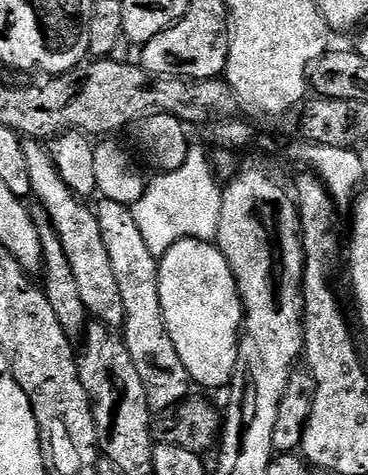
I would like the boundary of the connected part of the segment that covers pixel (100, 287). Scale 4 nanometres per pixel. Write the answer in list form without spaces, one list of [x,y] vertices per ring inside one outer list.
[[[25,139],[22,151],[27,161],[30,189],[33,197],[47,210],[55,232],[59,235],[66,250],[70,266],[79,287],[79,293],[85,308],[91,317],[108,326],[120,328],[125,325],[126,309],[121,299],[120,288],[117,287],[116,276],[113,275],[108,250],[100,233],[97,215],[68,188],[60,176],[54,158],[49,149],[37,139]]]

